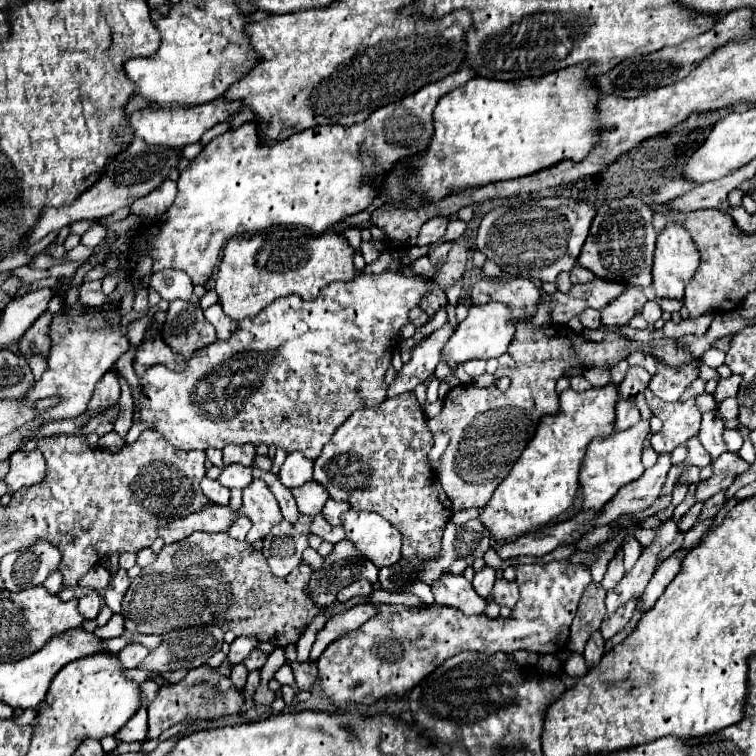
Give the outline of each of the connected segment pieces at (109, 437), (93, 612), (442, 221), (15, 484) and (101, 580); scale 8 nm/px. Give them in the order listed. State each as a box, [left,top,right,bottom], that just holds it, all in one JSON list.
[[98,431,126,453],[79,592,101,620],[417,216,447,246],[3,450,45,492],[79,564,109,590]]

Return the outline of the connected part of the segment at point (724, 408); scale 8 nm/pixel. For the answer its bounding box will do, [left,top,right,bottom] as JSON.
[719,398,739,420]

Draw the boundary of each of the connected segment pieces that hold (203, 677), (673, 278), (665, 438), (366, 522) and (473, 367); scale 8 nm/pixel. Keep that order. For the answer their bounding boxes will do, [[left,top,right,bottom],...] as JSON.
[[147,666,243,738],[653,224,699,298],[645,388,701,454],[341,510,401,566],[463,360,485,378]]

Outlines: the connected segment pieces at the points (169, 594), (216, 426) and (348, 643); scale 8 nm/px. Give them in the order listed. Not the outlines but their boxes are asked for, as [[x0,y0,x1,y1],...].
[[121,532,324,646],[141,272,431,460],[317,560,591,708]]

